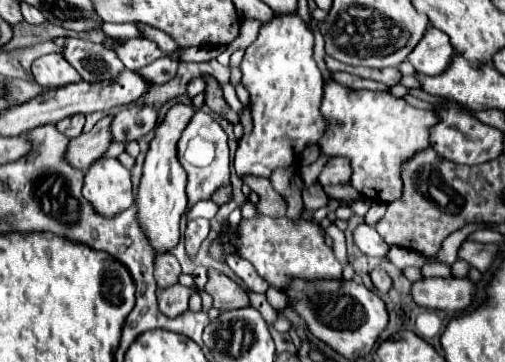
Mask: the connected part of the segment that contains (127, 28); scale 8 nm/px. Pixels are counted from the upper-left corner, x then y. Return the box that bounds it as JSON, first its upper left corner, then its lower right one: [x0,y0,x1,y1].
[101,23,143,39]

